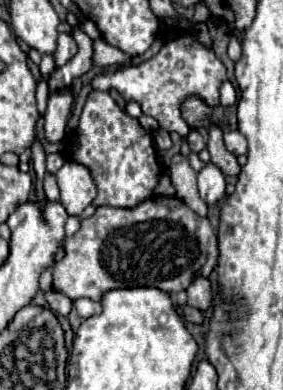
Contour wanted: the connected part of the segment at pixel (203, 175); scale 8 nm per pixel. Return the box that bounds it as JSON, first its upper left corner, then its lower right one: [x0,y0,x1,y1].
[198,162,226,204]

